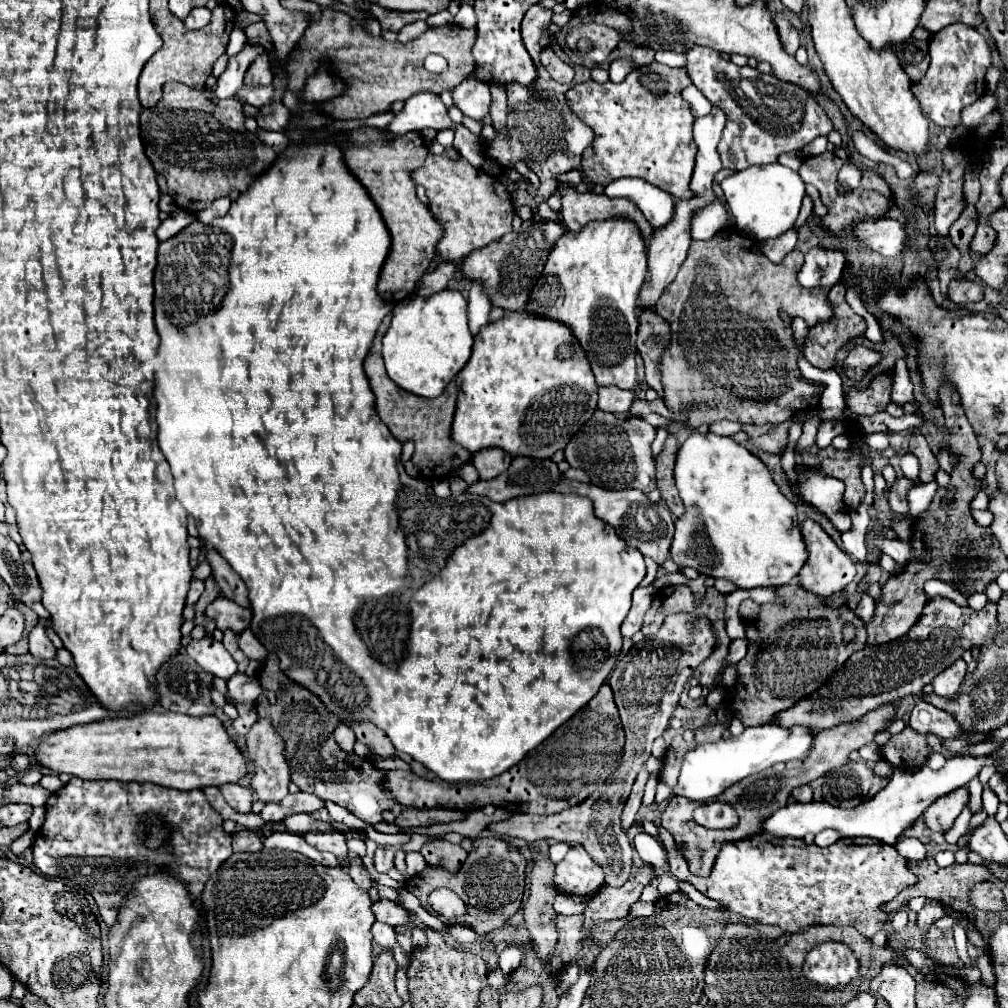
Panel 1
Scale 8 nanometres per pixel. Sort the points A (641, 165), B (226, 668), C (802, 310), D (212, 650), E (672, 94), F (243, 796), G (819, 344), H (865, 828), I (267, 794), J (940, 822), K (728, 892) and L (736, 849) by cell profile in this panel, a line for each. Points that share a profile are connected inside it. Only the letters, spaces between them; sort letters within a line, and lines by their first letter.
A E
B D
C
F
G
H
I
J
K L

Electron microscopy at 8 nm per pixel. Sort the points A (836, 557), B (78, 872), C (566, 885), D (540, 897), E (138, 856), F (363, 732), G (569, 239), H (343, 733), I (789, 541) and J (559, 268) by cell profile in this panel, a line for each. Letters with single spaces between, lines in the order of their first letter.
A
B E
C
D
F
G J
H
I

